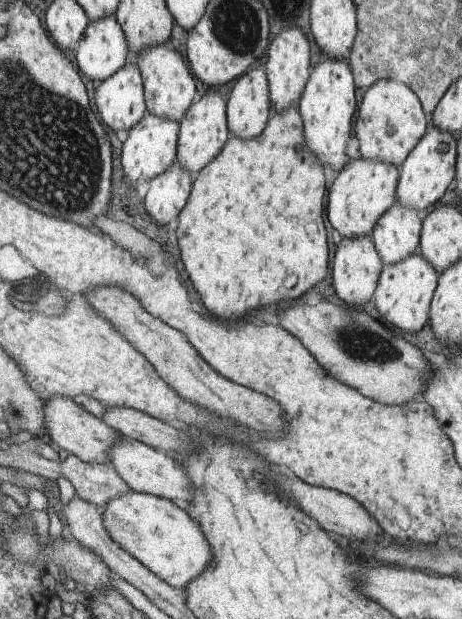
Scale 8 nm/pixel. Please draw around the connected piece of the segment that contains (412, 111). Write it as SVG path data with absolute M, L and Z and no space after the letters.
M384 79L371 86L361 100L361 112L357 114L356 150L360 157L389 162L402 166L409 154L424 138L427 125L424 106L411 87L397 80Z

